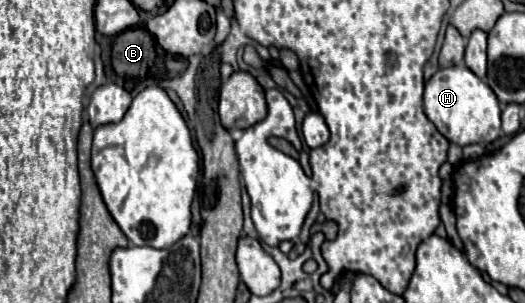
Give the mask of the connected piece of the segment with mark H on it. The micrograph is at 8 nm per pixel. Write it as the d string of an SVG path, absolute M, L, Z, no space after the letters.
M467 66L439 68L425 84L423 108L435 128L459 146L465 144L489 144L501 132L501 108L493 90L479 80Z

